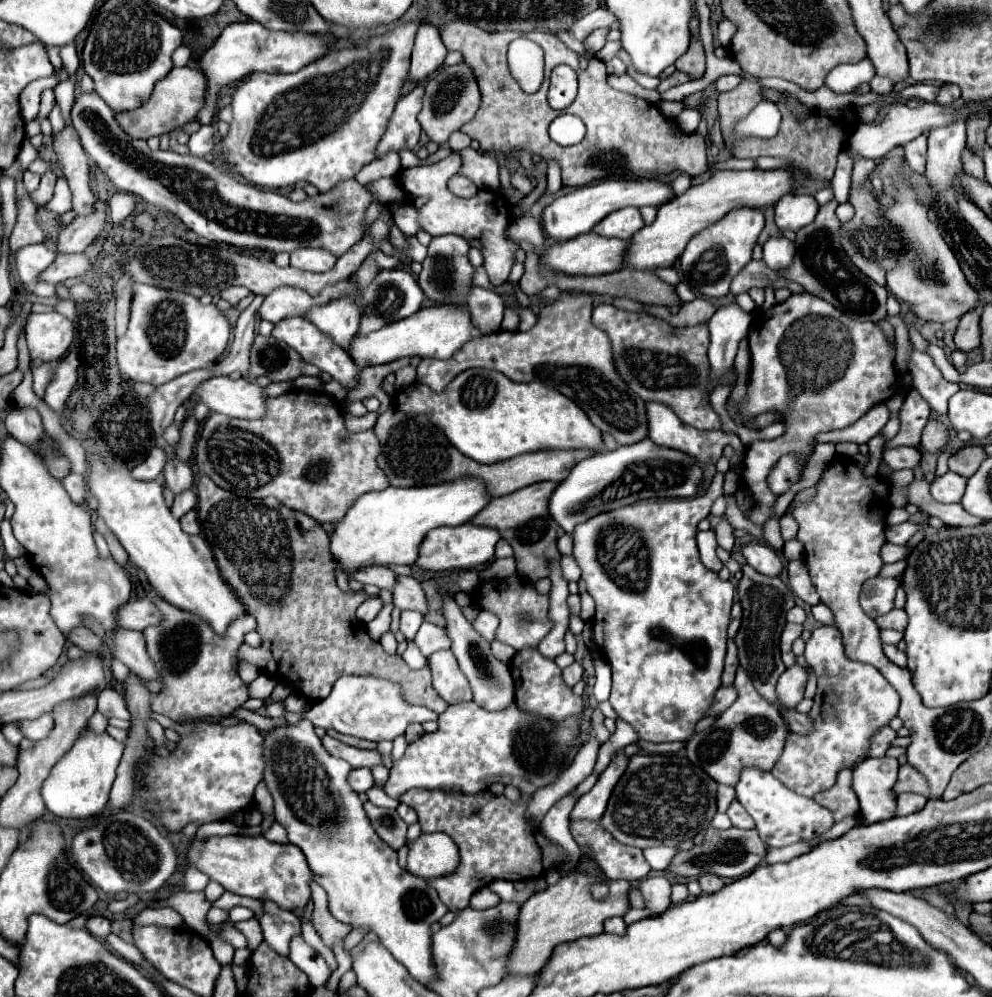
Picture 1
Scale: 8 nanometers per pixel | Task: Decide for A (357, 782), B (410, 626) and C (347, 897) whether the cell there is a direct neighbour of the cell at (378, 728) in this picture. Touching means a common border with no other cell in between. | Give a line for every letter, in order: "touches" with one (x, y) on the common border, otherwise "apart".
A: apart
B: apart
C: touches (301, 719)

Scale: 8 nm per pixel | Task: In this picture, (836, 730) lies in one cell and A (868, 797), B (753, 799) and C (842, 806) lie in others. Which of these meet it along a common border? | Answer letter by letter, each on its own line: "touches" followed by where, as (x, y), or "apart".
A: touches (860, 762)
B: touches (789, 788)
C: touches (835, 782)

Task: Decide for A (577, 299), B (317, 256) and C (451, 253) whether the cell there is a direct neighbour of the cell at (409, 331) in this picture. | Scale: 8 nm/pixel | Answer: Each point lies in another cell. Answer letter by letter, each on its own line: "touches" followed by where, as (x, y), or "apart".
A: touches (453, 353)
B: apart
C: touches (446, 305)

